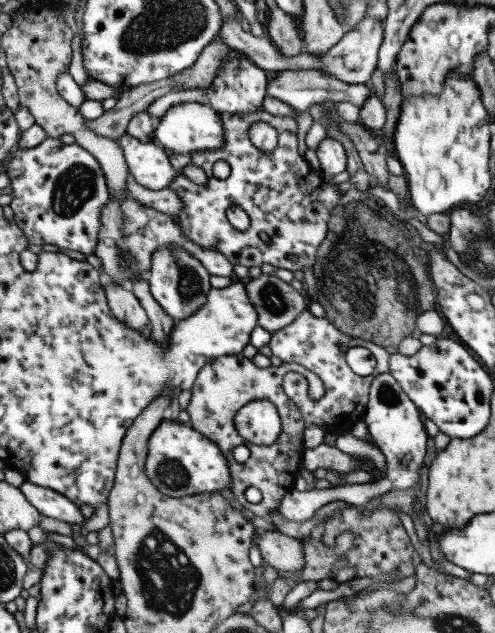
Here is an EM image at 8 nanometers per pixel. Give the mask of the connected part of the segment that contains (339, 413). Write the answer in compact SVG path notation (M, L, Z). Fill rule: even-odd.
M307 308L289 325L270 334L268 349L282 363L302 365L322 381L324 393L317 401L307 398L306 380L300 374L287 373L282 379L281 387L283 394L297 406L305 428L317 426L323 428L326 434L332 434L335 437L342 431L349 431L352 425L360 421L365 412L365 403L368 399L368 387L371 380L380 373L388 373L388 357L390 354L382 347L341 333L325 317L315 317ZM352 346L363 346L369 350L376 363L371 374L361 377L353 373L347 366L345 352Z

